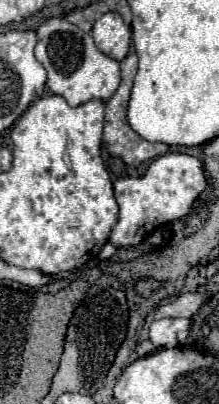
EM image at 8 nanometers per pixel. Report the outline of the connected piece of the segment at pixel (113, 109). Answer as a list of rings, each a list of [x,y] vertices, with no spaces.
[[[131,51],[121,61],[121,85],[119,85],[119,89],[113,93],[113,97],[105,105],[105,131],[103,131],[103,145],[105,145],[105,149],[113,157],[121,157],[129,167],[139,167],[143,161],[155,159],[155,157],[159,157],[159,155],[163,155],[163,153],[169,151],[169,145],[145,141],[127,123],[127,105],[129,105],[129,95],[131,95],[131,87],[133,87],[135,73],[137,73],[137,55]]]

